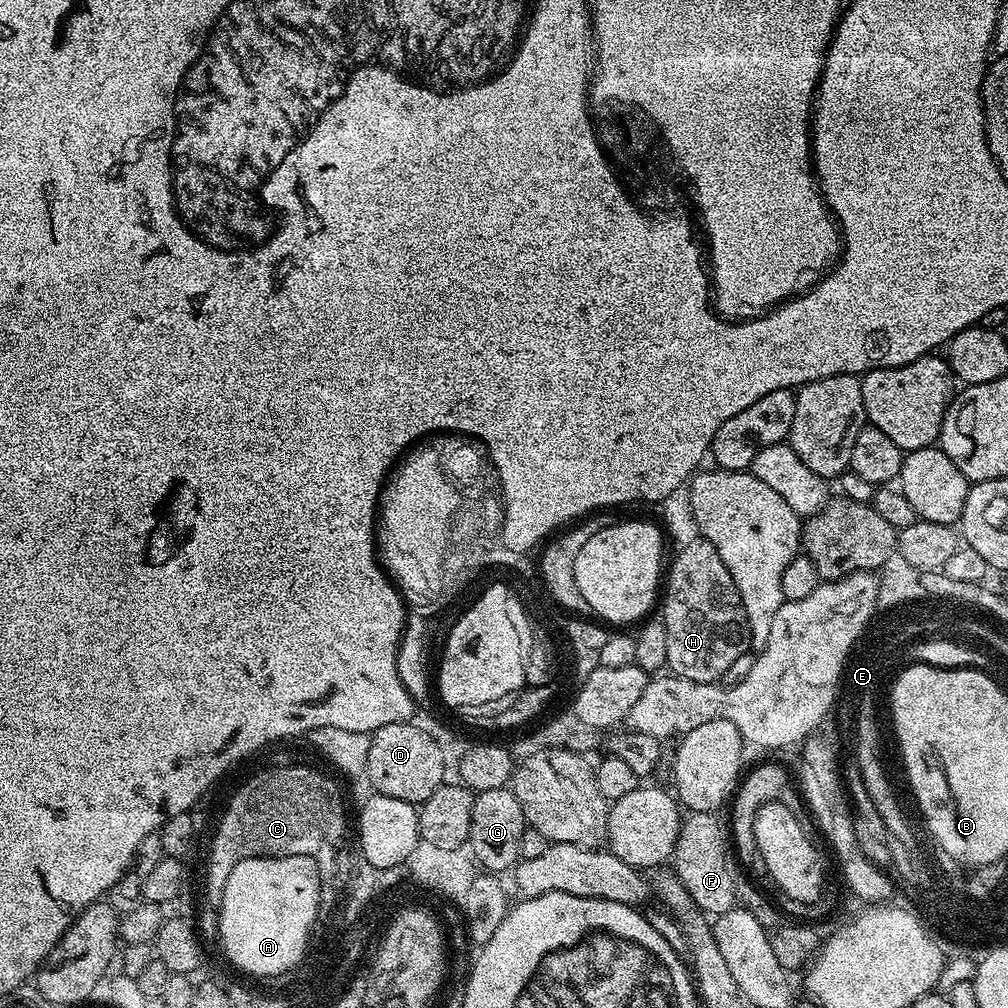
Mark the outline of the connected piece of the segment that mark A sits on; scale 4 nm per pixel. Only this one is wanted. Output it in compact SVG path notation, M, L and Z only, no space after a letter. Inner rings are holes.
M259 856L258 858L246 858L230 870L230 878L226 878L225 892L222 894L219 912L219 943L224 943L224 950L236 966L242 966L245 973L257 974L260 970L279 970L288 968L288 963L295 959L304 949L304 931L310 927L315 912L320 906L319 872L311 856Z

